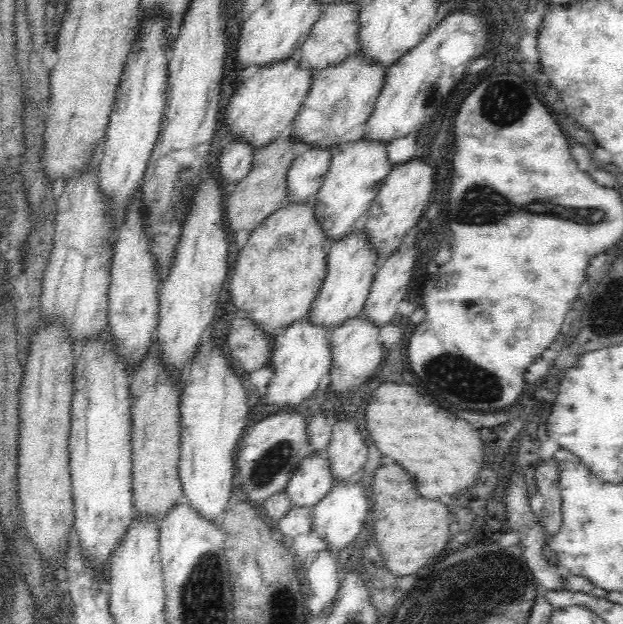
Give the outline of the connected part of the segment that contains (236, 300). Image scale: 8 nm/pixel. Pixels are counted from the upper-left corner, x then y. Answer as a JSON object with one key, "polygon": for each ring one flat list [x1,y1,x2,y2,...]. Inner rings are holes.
{"polygon":[[312,201,302,205,292,203,278,209,266,221,262,221,262,225,249,235,245,246,235,255,235,264,228,283,228,293,234,309,248,314,244,315,245,319,254,322,256,330,260,330,264,336,278,337,310,313,310,308,325,278,327,252,328,245,325,243,323,231,317,218,313,216],[282,235,292,235,292,244,287,248,278,245]]}

